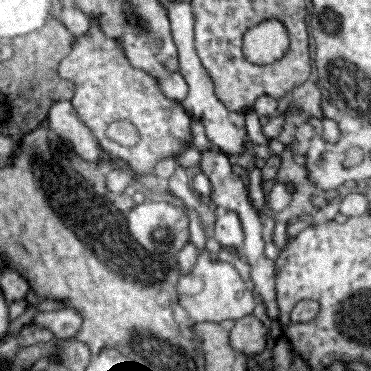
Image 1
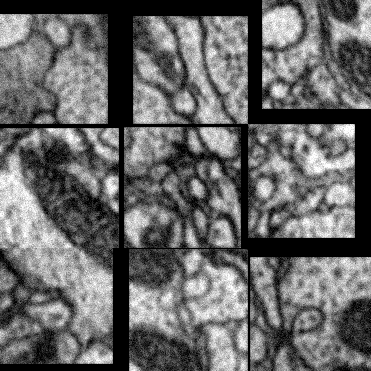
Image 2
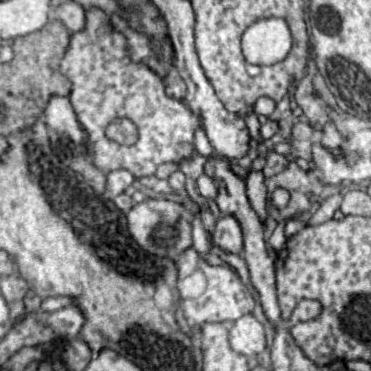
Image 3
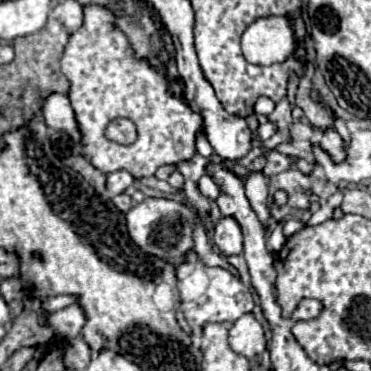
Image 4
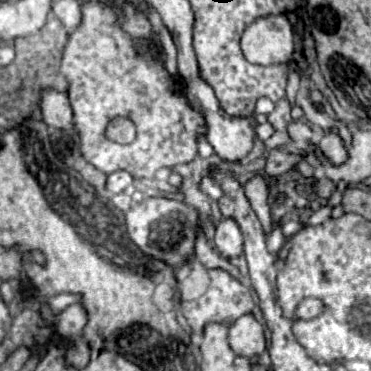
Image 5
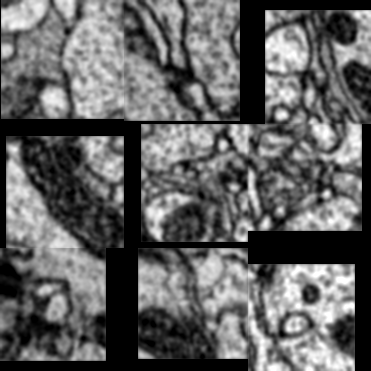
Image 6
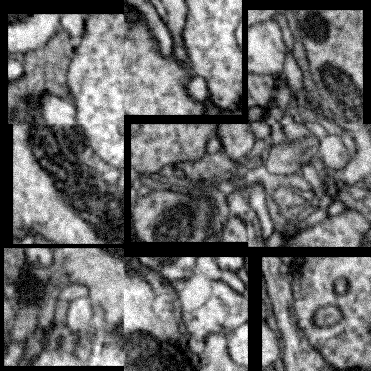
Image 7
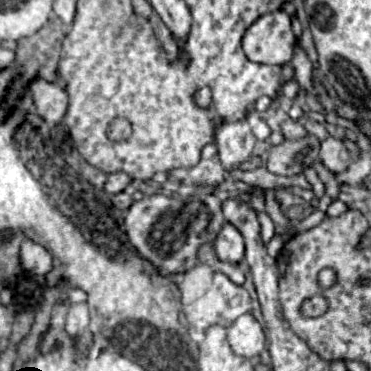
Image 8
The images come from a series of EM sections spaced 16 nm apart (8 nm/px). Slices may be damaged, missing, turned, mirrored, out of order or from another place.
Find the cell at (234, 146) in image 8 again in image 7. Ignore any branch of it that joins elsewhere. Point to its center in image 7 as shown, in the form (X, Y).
(240, 135)

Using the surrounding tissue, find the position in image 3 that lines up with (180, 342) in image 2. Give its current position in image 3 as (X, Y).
(176, 341)

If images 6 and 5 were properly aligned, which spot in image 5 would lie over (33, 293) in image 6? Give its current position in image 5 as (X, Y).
(51, 304)

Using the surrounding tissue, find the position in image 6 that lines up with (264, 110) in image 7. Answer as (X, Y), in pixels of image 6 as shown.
(290, 110)

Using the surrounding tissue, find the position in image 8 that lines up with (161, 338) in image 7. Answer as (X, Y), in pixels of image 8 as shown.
(161, 329)

